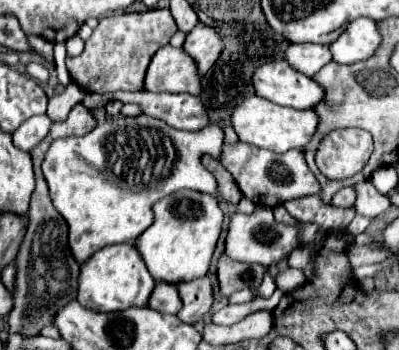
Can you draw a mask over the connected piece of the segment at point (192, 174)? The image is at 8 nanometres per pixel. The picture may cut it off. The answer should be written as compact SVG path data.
M139 114L139 116L115 116L97 124L89 134L81 138L59 138L55 140L43 160L43 176L49 184L53 206L63 214L69 224L69 246L79 264L87 262L97 250L109 244L133 242L153 224L153 204L177 190L197 190L201 194L217 196L215 176L201 164L203 154L221 158L224 131L221 126L211 124L201 132L187 132L167 126L163 120Z

